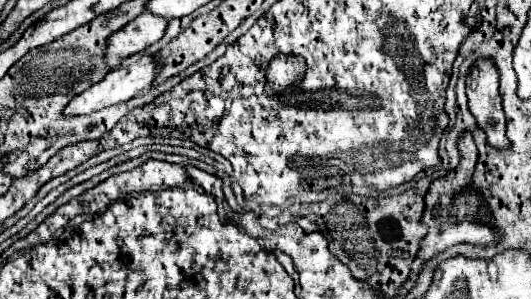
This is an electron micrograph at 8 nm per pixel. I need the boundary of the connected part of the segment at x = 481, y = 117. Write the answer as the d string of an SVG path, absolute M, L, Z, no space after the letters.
M478 59L466 79L468 107L478 127L486 133L486 143L496 149L508 149L506 119L502 111L502 99L498 93L498 71L486 59Z

